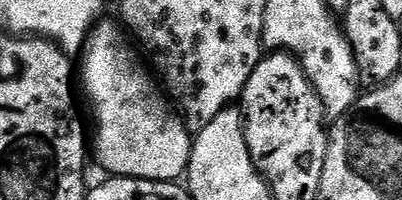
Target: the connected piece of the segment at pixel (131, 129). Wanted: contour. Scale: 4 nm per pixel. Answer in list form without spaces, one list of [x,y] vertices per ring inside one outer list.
[[[106,20],[96,22],[87,36],[87,45],[81,51],[83,90],[91,101],[92,112],[95,113],[94,157],[95,154],[99,157],[100,164],[111,176],[144,178],[154,182],[175,182],[186,175],[193,141],[192,131],[187,129],[187,123],[176,113],[172,103],[165,97],[164,91],[157,85],[140,51],[129,41],[124,27],[118,21],[115,22],[106,22]]]

